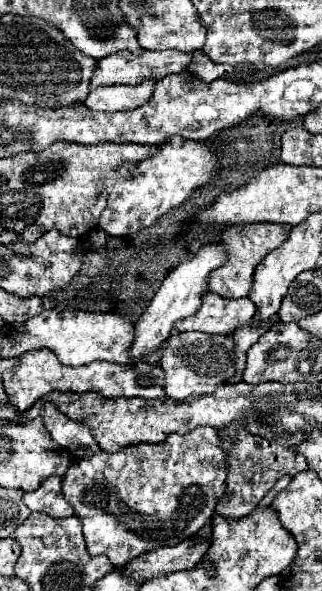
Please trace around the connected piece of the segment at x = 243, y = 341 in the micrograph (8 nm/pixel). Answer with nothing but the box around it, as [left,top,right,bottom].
[231,324,269,382]

